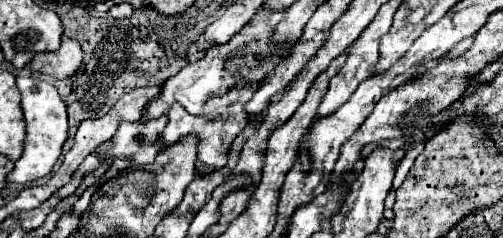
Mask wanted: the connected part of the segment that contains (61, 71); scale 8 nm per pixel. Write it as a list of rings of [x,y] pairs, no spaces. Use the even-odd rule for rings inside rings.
[[[65,36],[61,40],[59,50],[37,54],[37,58],[33,58],[31,66],[33,66],[33,70],[53,76],[53,78],[69,78],[77,72],[77,68],[81,66],[81,60],[83,60],[81,44],[77,40]]]

